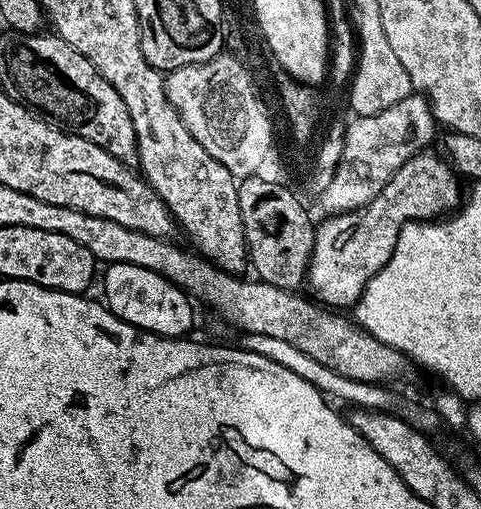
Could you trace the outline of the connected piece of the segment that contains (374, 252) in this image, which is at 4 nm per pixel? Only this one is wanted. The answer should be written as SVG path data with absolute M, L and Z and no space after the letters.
M430 152L408 159L388 179L380 195L364 207L327 216L326 222L315 228L305 280L313 300L338 311L357 305L368 282L388 263L396 239L409 221L433 221L459 208L464 197L464 189L458 186L459 174L445 156Z

